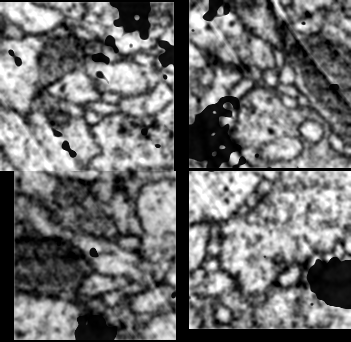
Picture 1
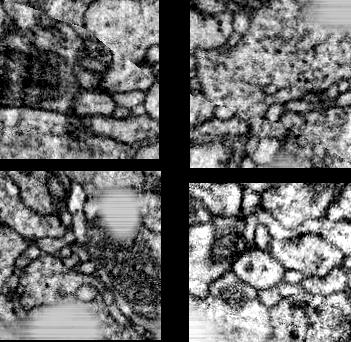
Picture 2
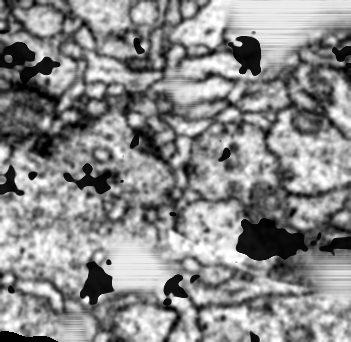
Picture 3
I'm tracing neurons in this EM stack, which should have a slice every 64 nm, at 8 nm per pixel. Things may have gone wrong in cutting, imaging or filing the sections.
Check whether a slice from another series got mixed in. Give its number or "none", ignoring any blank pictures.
none

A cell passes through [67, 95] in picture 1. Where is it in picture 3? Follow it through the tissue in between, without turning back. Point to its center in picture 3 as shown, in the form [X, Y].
[272, 97]

